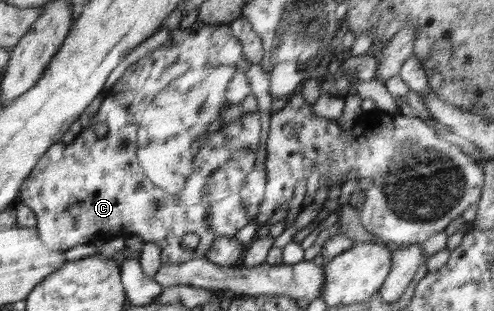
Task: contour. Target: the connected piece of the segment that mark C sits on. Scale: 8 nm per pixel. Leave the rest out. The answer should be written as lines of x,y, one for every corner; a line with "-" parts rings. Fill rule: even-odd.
197,18
189,28
178,27
169,31
169,37
173,38
173,45
161,44
156,50
130,64
116,83
105,92
104,102
90,128
82,130
69,145
59,142
50,146
32,169
30,176
22,182
16,202
22,202
34,210
39,239
46,245
64,251
86,243
94,233
108,229
112,231
112,235
118,235
118,239
125,239
126,235
138,235
144,244
154,243
161,250
161,263
172,265
204,257
219,238
234,238
242,227
256,222
267,183
266,142
273,117
270,72
266,73
260,64
244,59
242,42
234,37
229,24
207,24
-
256,112
260,115
261,141
251,173
242,179
242,185
240,189
236,189
236,193
222,191
222,185
216,185
220,187
218,195
222,195
222,199
212,199
208,191
210,185
214,185
214,181
218,183
226,179
226,175
222,175
220,179
212,173
214,167
226,163
228,159
234,159
234,153
238,153
238,147
234,143
236,133
226,127
230,127
230,121
-
194,139
208,141
200,147
200,151
190,153
188,157
202,159
192,175
156,175
156,143
166,145
158,147
158,157
170,159
170,153
174,153
176,157
176,149
178,153
182,151
182,147
176,145
184,141
186,149
186,141
-
188,233
200,236
200,244
194,250
181,247
182,237

